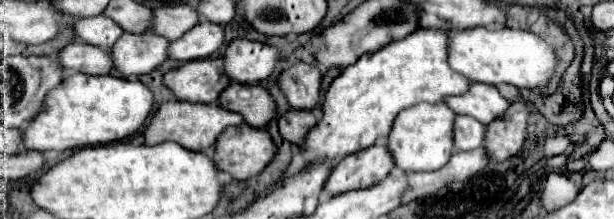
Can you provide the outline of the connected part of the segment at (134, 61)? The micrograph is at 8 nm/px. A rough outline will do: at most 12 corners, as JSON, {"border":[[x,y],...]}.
{"border":[[123,34],[111,50],[121,76],[139,76],[169,58],[159,34]]}

